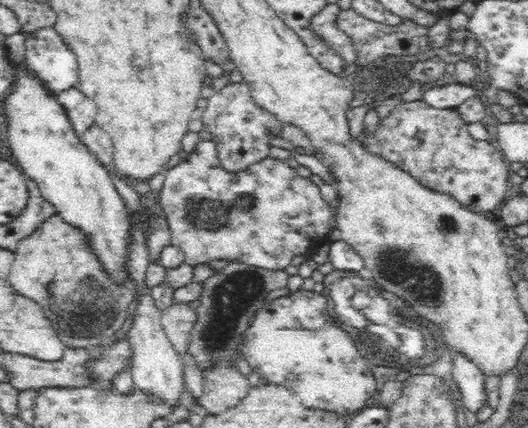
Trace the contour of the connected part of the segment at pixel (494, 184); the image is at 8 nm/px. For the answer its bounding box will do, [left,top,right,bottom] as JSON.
[363,101,512,212]

